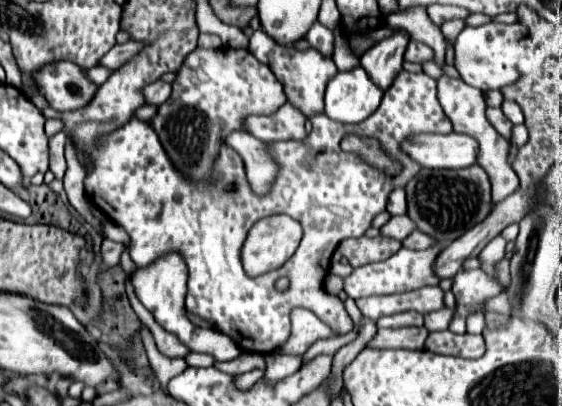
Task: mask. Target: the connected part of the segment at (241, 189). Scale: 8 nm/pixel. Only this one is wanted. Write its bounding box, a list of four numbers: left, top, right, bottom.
[81,72,453,354]

